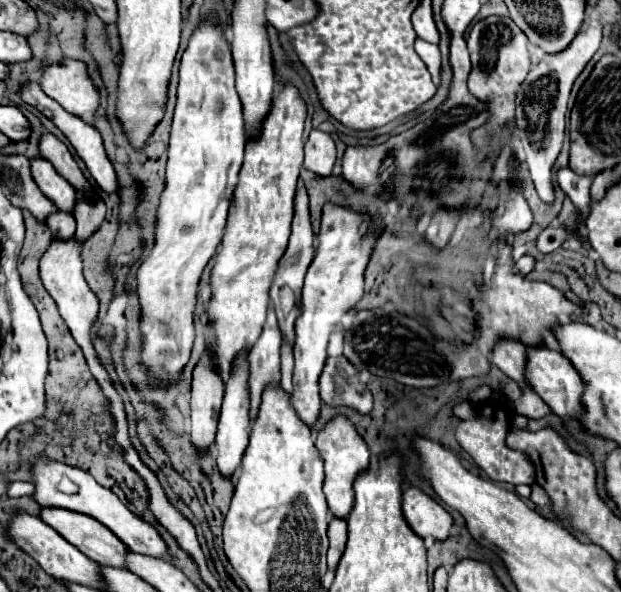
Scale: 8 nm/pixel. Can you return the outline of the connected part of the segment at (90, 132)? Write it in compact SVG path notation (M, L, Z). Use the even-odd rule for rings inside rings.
M29 82L29 84L23 88L21 96L23 96L23 100L25 100L27 104L35 106L35 108L41 110L47 118L51 118L51 120L55 122L55 126L67 136L67 140L73 144L73 148L77 150L77 154L81 156L81 160L85 162L85 166L89 168L89 172L91 172L91 176L95 178L97 186L99 186L103 192L107 192L107 194L119 194L119 180L117 180L117 174L115 174L115 170L113 170L113 164L111 164L111 160L109 160L109 156L107 156L107 152L105 152L103 138L101 138L101 134L97 132L97 128L91 126L91 124L87 124L87 122L81 120L79 116L73 116L73 114L69 114L67 110L63 110L57 102L53 102L53 100L39 88L37 82Z

